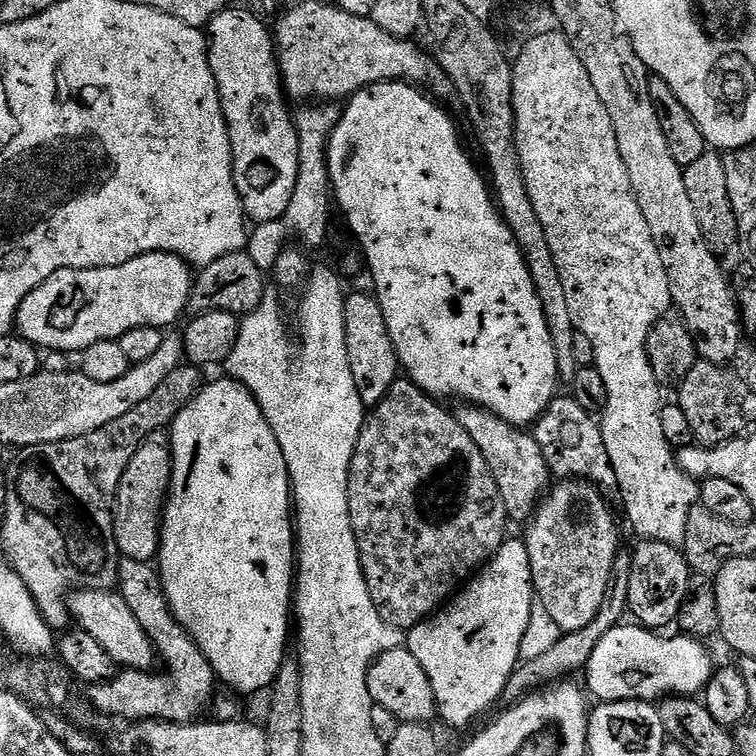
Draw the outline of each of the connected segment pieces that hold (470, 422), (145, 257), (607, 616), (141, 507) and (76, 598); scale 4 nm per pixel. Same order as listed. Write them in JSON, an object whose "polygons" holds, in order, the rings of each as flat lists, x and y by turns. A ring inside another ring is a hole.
{"polygons":[[[460,406,454,412,457,422,474,438,474,446,482,450,482,458,486,458,486,466,490,466,490,474,494,474,494,482,498,482,498,490,502,494,502,502,508,511,509,521,527,522,540,506,542,497,549,491,550,473,546,466,546,458,542,458,542,450,538,446,535,435,523,427,510,424,498,418,493,412,475,406]],[[169,252,142,254,130,262,122,262,122,266,63,268,50,274,50,278,42,282,42,286,26,294,22,306,16,312,14,328,22,339,31,342,38,350,82,354,90,346,94,346,94,342,119,340,122,334,138,330,142,326,171,329,168,327,180,315,185,315,193,279,194,272,190,265,180,256]],[[617,551,612,573,610,574,610,582,608,583,608,593,602,598,602,606,598,610,594,622,590,622,590,626,582,626,582,630,578,630,577,632,561,635,557,644,547,654,542,654,542,658,523,661,516,671,513,672,512,677,508,679,508,685,504,687,503,699,505,701,515,702,533,690,543,689,553,682,560,682,565,678,571,677,568,675,571,672,578,671,579,668,580,671,587,669,590,662,590,654,594,654,594,646,598,646,598,642,602,642,602,638,606,638,606,634,610,629,618,627,625,619,628,612,631,569,631,551]],[[167,431,155,432,130,458,122,482,118,482,118,494,114,514,114,538,121,557,134,562,152,564,160,551,160,526,164,519,164,506,168,487,172,481,172,449]],[[77,590,68,597,68,610,75,627,95,638,121,669,150,672,157,667,156,647,142,626,138,626,138,618,134,618,130,606,126,606,119,591]]]}

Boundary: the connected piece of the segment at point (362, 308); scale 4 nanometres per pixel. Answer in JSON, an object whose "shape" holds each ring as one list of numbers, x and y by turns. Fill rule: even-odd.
{"shape":[[356,292,344,297,346,318,346,350,350,358,350,374,354,374,354,386,358,386,358,398,362,398,365,409,375,408,390,390,390,386,401,375,400,359,396,356,394,342,388,333,382,306,375,295]]}

